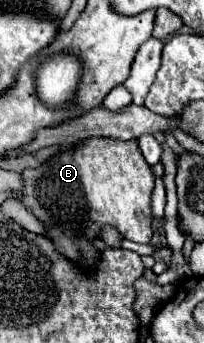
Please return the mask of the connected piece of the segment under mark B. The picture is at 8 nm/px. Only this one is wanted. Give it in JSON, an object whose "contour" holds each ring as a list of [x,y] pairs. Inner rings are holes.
{"contour":[[[92,137],[80,143],[80,147],[72,147],[68,151],[52,155],[48,163],[26,169],[24,173],[24,189],[20,193],[24,195],[20,201],[28,205],[34,215],[48,227],[48,237],[54,241],[56,249],[64,253],[70,261],[74,261],[78,267],[94,267],[98,263],[100,253],[94,249],[92,239],[98,237],[98,231],[104,225],[114,225],[124,239],[136,241],[136,243],[150,243],[152,237],[152,211],[150,211],[150,195],[154,187],[154,173],[150,165],[144,161],[138,141],[110,141],[104,137]]]}

